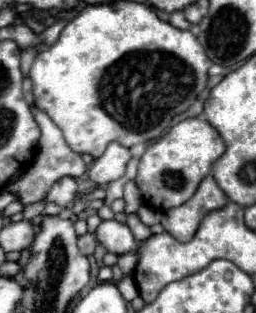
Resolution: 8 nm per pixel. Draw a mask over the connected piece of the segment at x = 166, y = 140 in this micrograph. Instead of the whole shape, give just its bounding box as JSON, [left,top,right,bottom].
[136,117,224,211]

